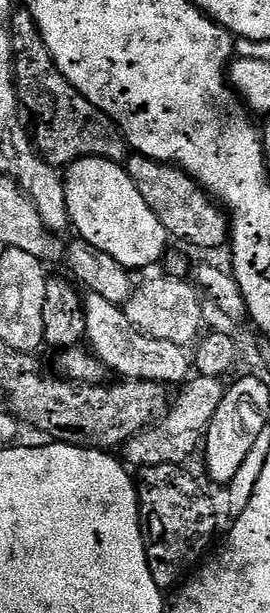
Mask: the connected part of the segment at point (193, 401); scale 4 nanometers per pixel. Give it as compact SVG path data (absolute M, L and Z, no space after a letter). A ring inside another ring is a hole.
M194 375L176 393L171 407L157 423L145 428L137 436L132 436L123 446L123 460L126 465L137 470L151 466L176 464L185 466L193 456L193 451L202 447L205 433L209 430L211 418L215 418L215 410L219 410L219 402L223 402L226 385L216 376ZM134 464L134 465L133 465Z

